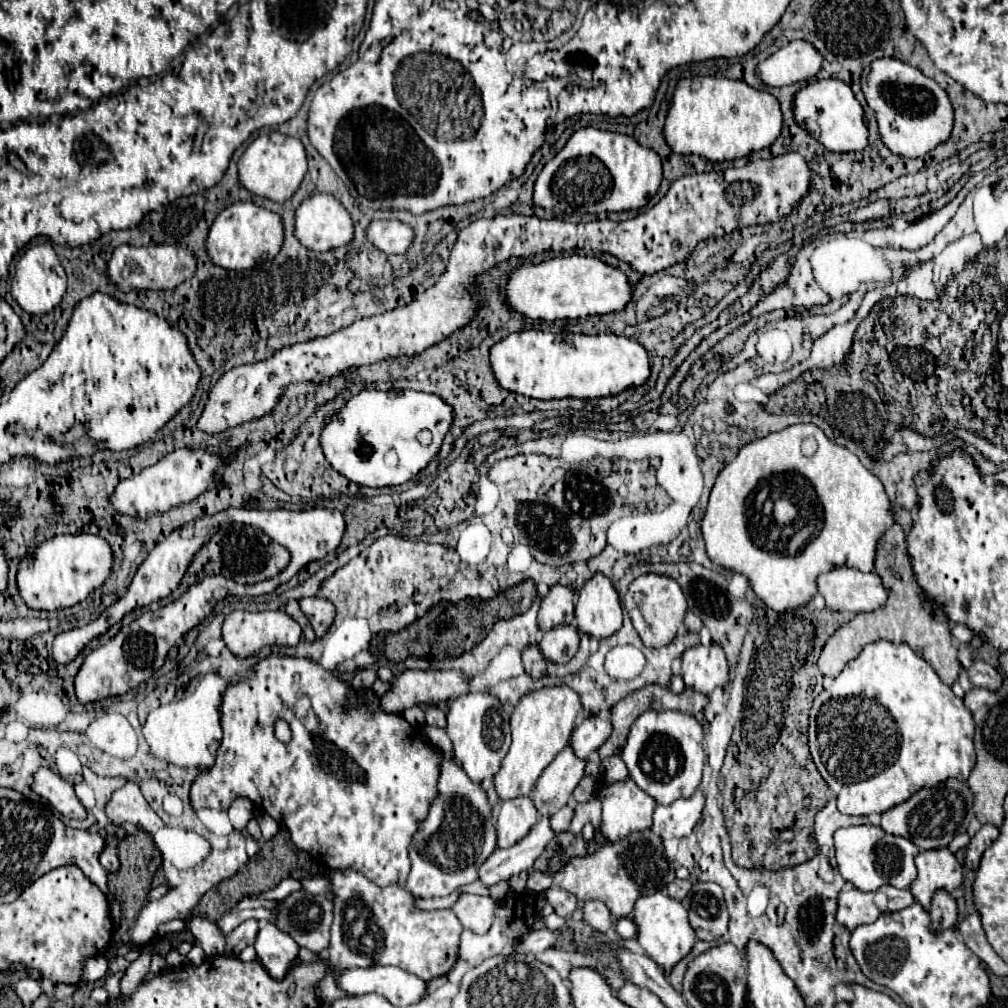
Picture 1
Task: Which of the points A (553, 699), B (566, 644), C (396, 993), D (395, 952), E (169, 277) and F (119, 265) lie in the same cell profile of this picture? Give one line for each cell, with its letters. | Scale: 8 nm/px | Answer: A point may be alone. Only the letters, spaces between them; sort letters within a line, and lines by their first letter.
A
B
C
D
E F

